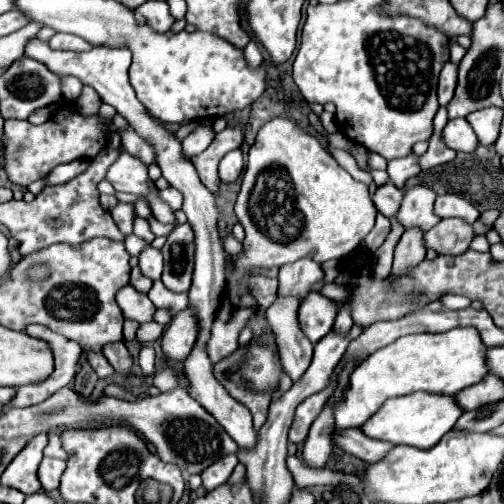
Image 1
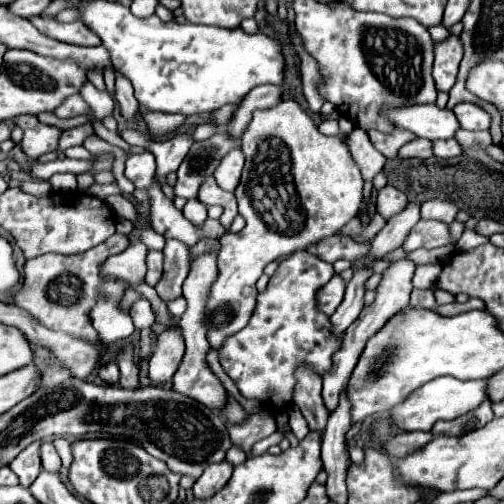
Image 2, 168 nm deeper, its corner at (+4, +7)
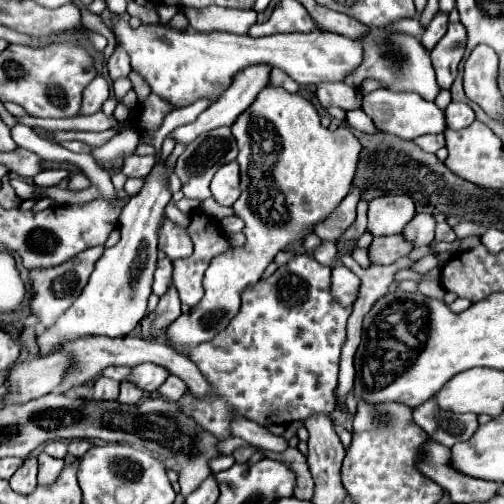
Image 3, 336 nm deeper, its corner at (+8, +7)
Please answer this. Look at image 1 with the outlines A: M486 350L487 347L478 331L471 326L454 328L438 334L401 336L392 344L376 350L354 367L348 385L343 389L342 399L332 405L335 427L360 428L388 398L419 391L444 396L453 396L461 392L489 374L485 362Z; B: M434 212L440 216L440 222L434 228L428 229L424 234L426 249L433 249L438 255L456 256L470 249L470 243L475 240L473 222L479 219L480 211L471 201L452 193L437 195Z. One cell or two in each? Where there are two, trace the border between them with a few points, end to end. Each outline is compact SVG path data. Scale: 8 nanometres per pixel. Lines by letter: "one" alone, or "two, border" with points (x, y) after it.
A: one
B: two, border (440, 219), (454, 216), (460, 217), (472, 224)

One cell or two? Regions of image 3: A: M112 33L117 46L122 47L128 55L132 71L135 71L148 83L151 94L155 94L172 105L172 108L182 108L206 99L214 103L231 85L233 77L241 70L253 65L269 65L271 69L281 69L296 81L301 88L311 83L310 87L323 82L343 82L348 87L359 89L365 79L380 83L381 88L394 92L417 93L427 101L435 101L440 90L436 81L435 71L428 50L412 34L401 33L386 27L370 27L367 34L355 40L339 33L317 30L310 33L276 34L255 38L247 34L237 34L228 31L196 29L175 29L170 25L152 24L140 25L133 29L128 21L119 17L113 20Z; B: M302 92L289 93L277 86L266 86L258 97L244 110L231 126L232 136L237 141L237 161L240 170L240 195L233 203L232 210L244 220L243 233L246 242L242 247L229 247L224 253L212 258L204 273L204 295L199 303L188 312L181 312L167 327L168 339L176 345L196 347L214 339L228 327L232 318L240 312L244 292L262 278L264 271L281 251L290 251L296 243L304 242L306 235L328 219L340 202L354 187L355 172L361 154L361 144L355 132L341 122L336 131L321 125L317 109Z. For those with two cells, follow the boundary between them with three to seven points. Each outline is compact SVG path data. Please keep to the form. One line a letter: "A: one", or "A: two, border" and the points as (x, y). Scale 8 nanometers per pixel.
A: two, border (359, 39), (362, 43), (362, 60), (343, 81)
B: one

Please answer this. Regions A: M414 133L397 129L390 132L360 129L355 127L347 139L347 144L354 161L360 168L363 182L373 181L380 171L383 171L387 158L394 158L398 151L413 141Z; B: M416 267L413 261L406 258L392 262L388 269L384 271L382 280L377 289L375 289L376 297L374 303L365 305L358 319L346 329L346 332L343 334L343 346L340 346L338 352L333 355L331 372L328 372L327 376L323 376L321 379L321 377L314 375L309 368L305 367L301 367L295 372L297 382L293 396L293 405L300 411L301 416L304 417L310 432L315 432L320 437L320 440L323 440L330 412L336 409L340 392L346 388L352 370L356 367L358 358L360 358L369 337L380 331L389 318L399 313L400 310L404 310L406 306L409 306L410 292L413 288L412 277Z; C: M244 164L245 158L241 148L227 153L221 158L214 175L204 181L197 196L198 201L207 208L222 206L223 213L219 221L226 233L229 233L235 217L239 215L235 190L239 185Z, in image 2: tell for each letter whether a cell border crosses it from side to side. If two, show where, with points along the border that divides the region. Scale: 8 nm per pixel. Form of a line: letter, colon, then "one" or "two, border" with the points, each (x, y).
A: two, border (368, 132), (369, 140), (387, 157)
B: two, border (322, 379), (321, 396), (323, 404), (329, 412)
C: two, border (213, 176), (215, 182), (221, 188), (234, 192)

